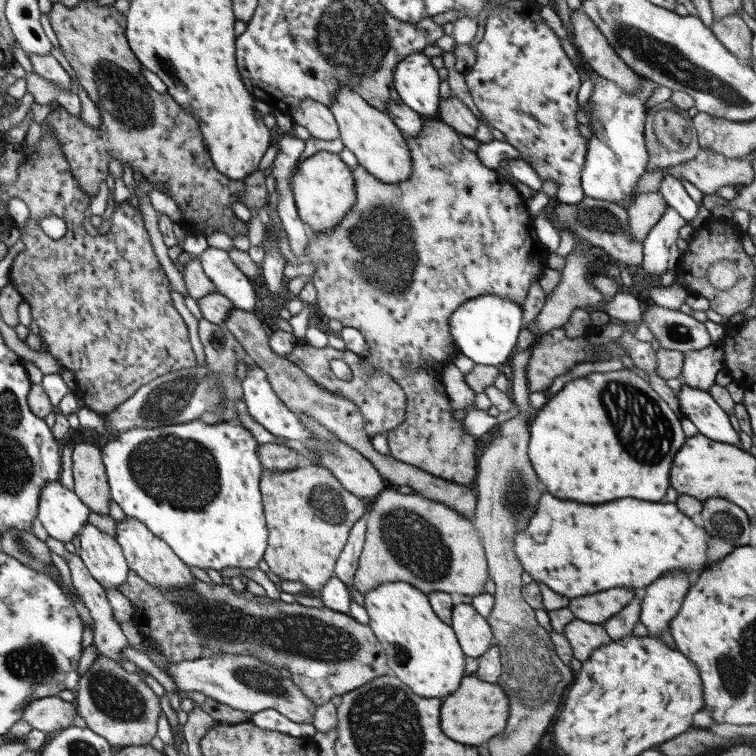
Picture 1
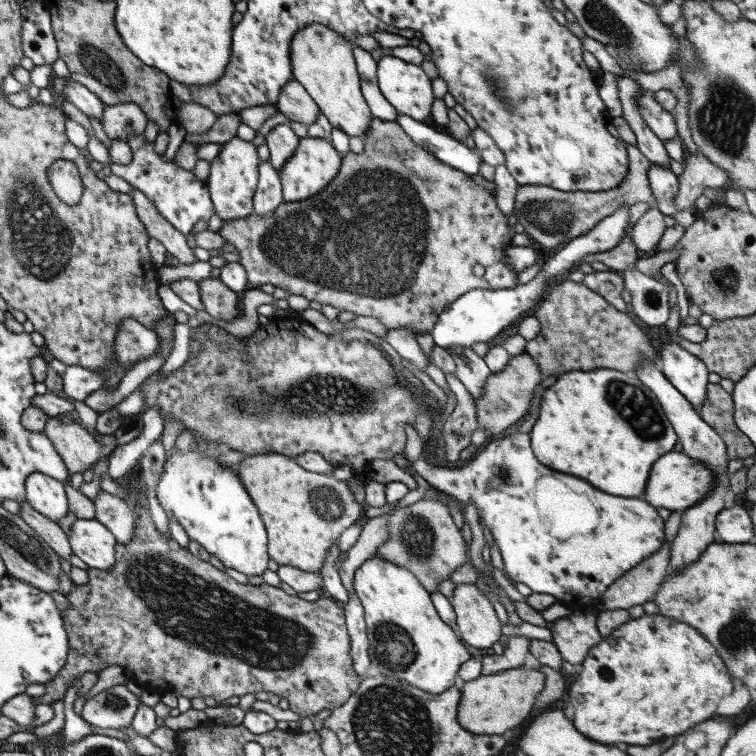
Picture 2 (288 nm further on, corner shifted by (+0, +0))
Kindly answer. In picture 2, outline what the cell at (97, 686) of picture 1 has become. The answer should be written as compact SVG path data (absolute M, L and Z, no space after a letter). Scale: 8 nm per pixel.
M123 684L105 688L91 696L81 710L81 718L97 728L129 728L137 712L139 698Z

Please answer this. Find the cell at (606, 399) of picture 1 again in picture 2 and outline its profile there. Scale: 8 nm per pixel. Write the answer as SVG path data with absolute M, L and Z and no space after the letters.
M619 370L559 374L557 382L551 384L543 394L543 400L539 404L539 418L533 424L529 438L531 450L543 466L557 472L573 474L605 494L623 498L639 498L643 494L651 464L661 454L671 452L673 446L679 442L657 396L639 378L635 378L633 372Z

